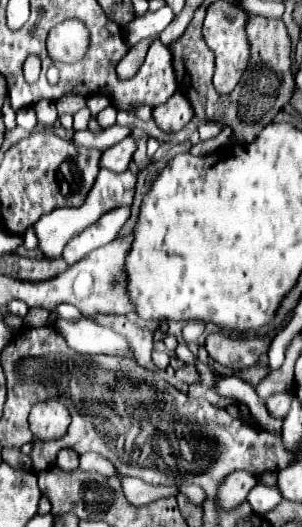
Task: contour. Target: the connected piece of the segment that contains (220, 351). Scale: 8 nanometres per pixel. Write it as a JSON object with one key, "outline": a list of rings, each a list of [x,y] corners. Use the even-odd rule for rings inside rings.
{"outline":[[[286,323],[280,325],[270,335],[254,337],[250,341],[248,339],[246,341],[234,341],[230,337],[206,337],[206,349],[208,349],[210,357],[214,361],[222,363],[224,367],[230,367],[230,369],[246,369],[246,367],[252,367],[258,361],[258,357],[268,351],[272,339],[284,327],[286,327]]]}

